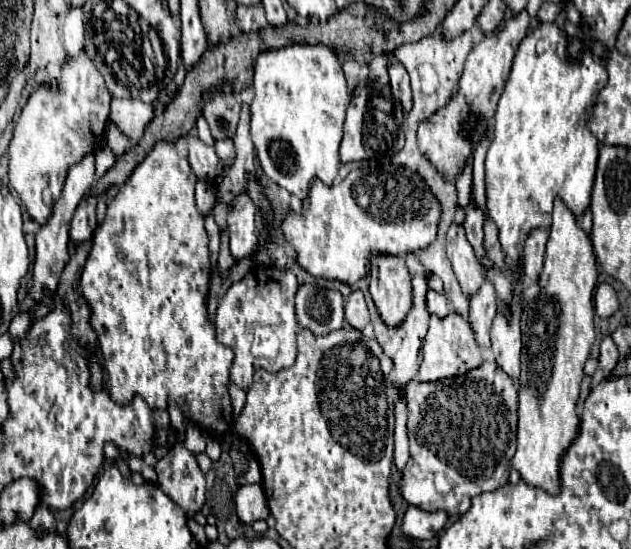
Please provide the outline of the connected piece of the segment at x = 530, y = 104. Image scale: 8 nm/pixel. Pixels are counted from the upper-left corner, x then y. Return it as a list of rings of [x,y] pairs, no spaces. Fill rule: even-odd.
[[[542,23],[532,35],[524,37],[514,55],[514,65],[494,117],[494,135],[486,153],[486,215],[498,227],[504,263],[510,273],[512,267],[522,267],[524,241],[528,233],[532,229],[548,229],[552,225],[552,203],[556,197],[560,197],[576,217],[590,207],[598,141],[588,131],[586,121],[608,77],[602,59],[590,51],[582,53],[578,63],[570,63],[566,57],[566,45],[566,33],[558,23]]]

